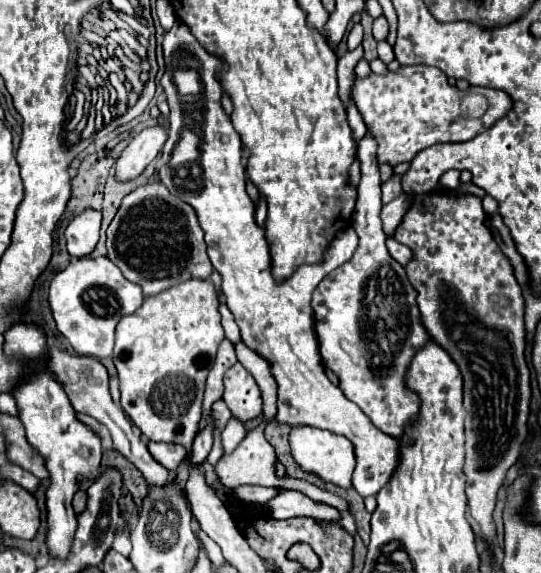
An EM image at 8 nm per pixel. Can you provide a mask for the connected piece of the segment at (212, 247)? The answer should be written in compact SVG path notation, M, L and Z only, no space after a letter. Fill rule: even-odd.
M176 20L174 26L164 34L164 60L166 72L160 80L170 106L170 134L162 148L162 164L158 168L160 182L180 200L188 202L200 220L200 226L206 234L208 256L214 270L222 276L222 292L226 304L240 326L242 340L248 348L256 350L272 364L272 374L278 382L278 414L276 422L290 426L318 426L334 434L346 436L356 454L356 470L352 474L352 484L356 492L366 496L376 496L384 486L390 484L394 470L400 464L400 444L396 438L378 430L368 416L350 402L344 392L334 386L322 366L318 356L318 340L314 336L314 318L310 296L318 282L328 276L334 268L350 260L358 248L358 234L352 226L338 232L326 260L322 264L310 264L298 268L290 280L278 284L270 276L270 252L264 238L264 228L256 224L254 202L246 194L246 168L242 164L242 142L238 132L232 126L230 116L224 112L220 98L224 94L218 74L228 66L222 58L206 52L196 36L186 28L184 22ZM180 50L186 50L200 62L200 84L202 94L198 98L184 98L176 90L172 78L172 58ZM182 130L192 130L200 138L200 156L192 164L178 168L166 166L172 150L182 134Z

